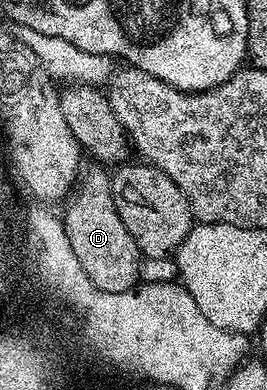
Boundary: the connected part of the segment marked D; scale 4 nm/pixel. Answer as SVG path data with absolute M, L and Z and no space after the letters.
M100 164L90 166L81 175L69 199L71 202L62 214L64 229L91 284L104 293L125 293L139 285L144 255L114 206L109 171Z

